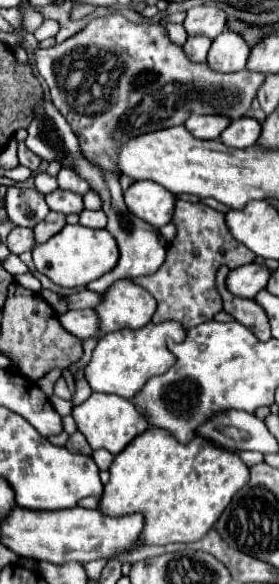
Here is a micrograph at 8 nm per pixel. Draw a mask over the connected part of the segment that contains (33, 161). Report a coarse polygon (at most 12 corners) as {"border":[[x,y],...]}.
{"border":[[24,141],[18,144],[20,165],[35,171],[40,158],[26,148]]}

